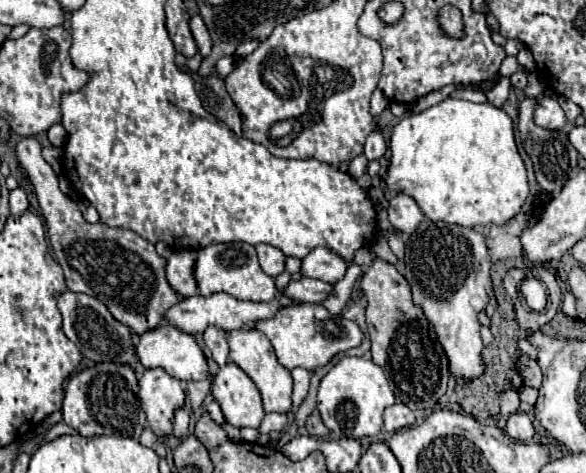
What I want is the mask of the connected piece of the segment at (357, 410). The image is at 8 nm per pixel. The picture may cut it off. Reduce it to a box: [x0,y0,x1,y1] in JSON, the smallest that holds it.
[317,355,395,437]

